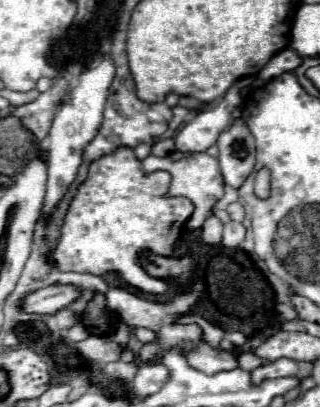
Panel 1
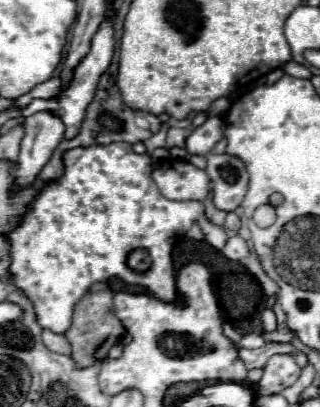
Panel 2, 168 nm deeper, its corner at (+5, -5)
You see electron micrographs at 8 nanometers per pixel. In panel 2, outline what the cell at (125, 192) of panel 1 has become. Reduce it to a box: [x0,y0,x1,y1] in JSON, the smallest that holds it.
[7,143,209,333]

